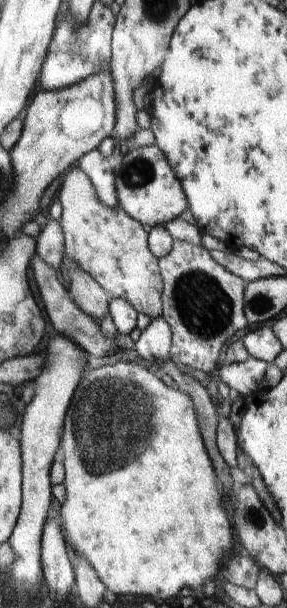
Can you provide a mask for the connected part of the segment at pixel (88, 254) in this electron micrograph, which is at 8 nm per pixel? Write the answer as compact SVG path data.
M75 167L66 174L56 195L61 202L60 225L66 257L87 272L111 298L123 299L151 319L162 316L163 279L158 258L149 250L143 225L121 207L106 207L97 196L89 177Z

